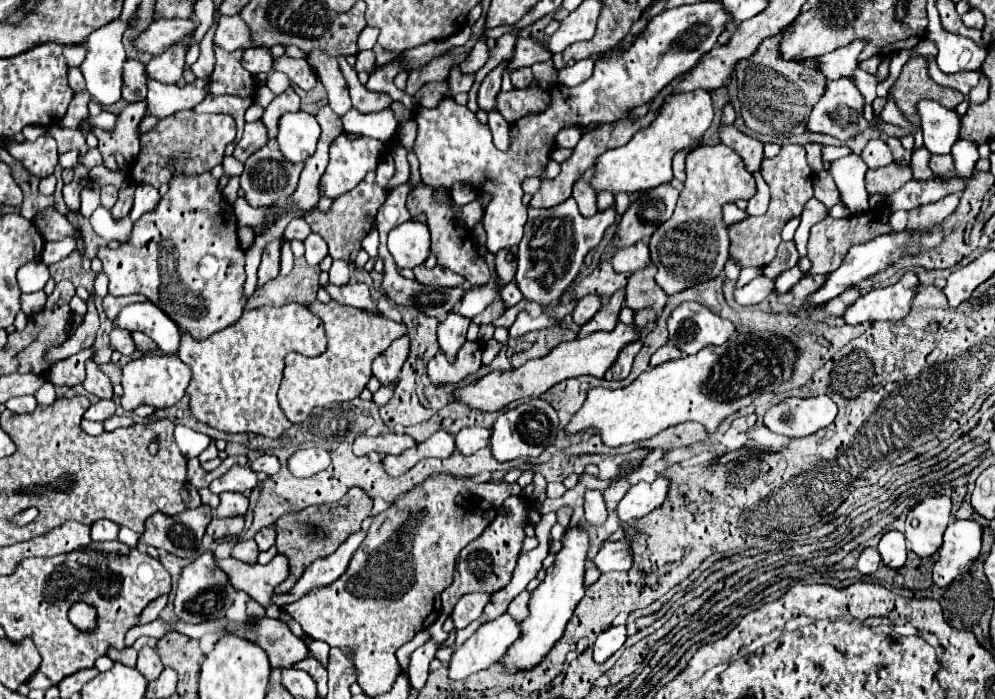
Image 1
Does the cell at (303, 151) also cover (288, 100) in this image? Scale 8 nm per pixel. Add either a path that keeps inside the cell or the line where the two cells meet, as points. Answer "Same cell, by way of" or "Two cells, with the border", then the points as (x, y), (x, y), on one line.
Two cells, with the border (274, 142), (275, 136), (277, 136), (278, 132), (279, 120), (282, 118), (282, 115), (288, 114), (289, 112), (299, 111), (303, 108)

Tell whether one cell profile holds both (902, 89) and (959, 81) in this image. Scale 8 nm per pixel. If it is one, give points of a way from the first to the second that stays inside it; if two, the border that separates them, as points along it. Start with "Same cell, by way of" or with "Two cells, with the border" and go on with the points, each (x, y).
Two cells, with the border (926, 58), (930, 77), (936, 83), (938, 83), (938, 85), (942, 85), (942, 87), (951, 87), (956, 91), (961, 91), (964, 94), (965, 98)

